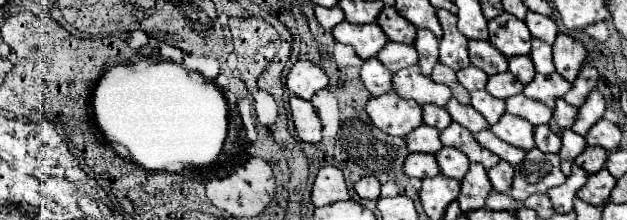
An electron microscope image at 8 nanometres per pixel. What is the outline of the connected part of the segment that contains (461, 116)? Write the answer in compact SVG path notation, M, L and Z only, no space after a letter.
M450 98L444 108L448 110L448 114L452 116L454 122L462 124L470 132L480 132L480 130L488 128L488 122L484 122L480 112L476 112L472 106L462 106L456 98Z

